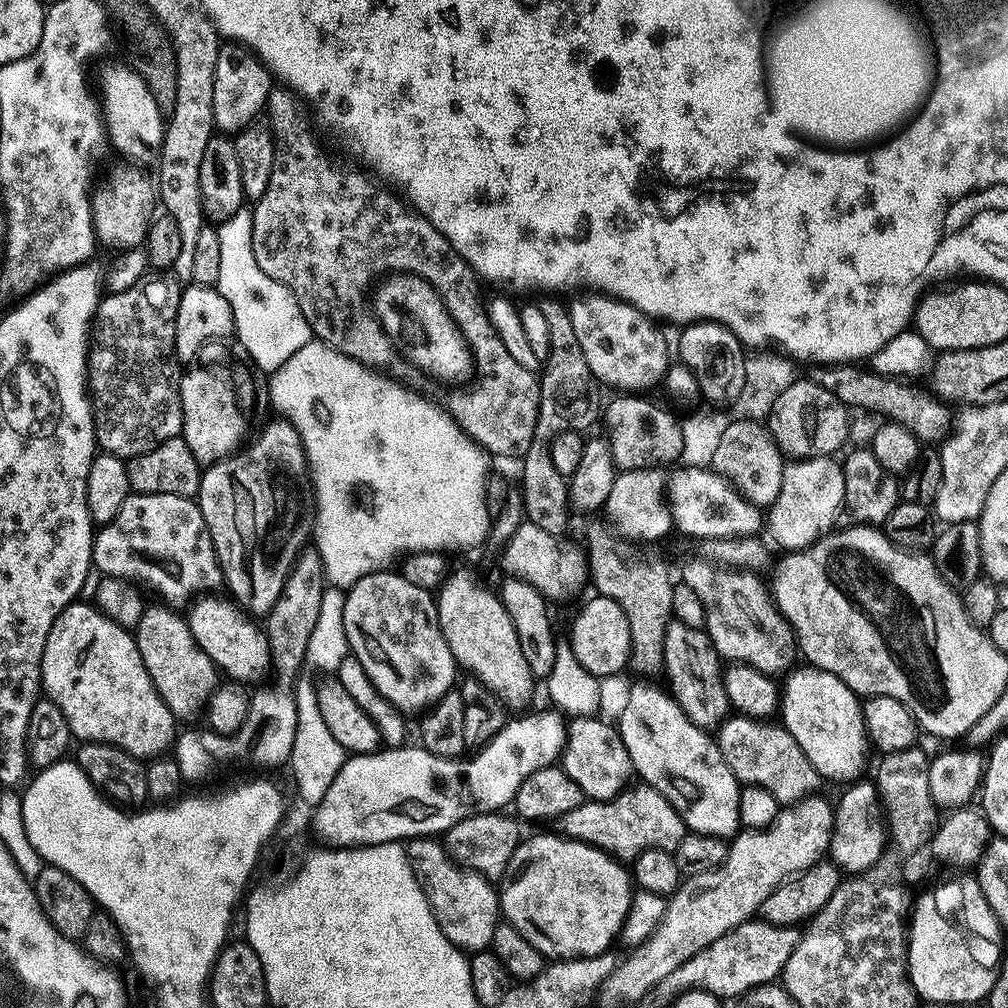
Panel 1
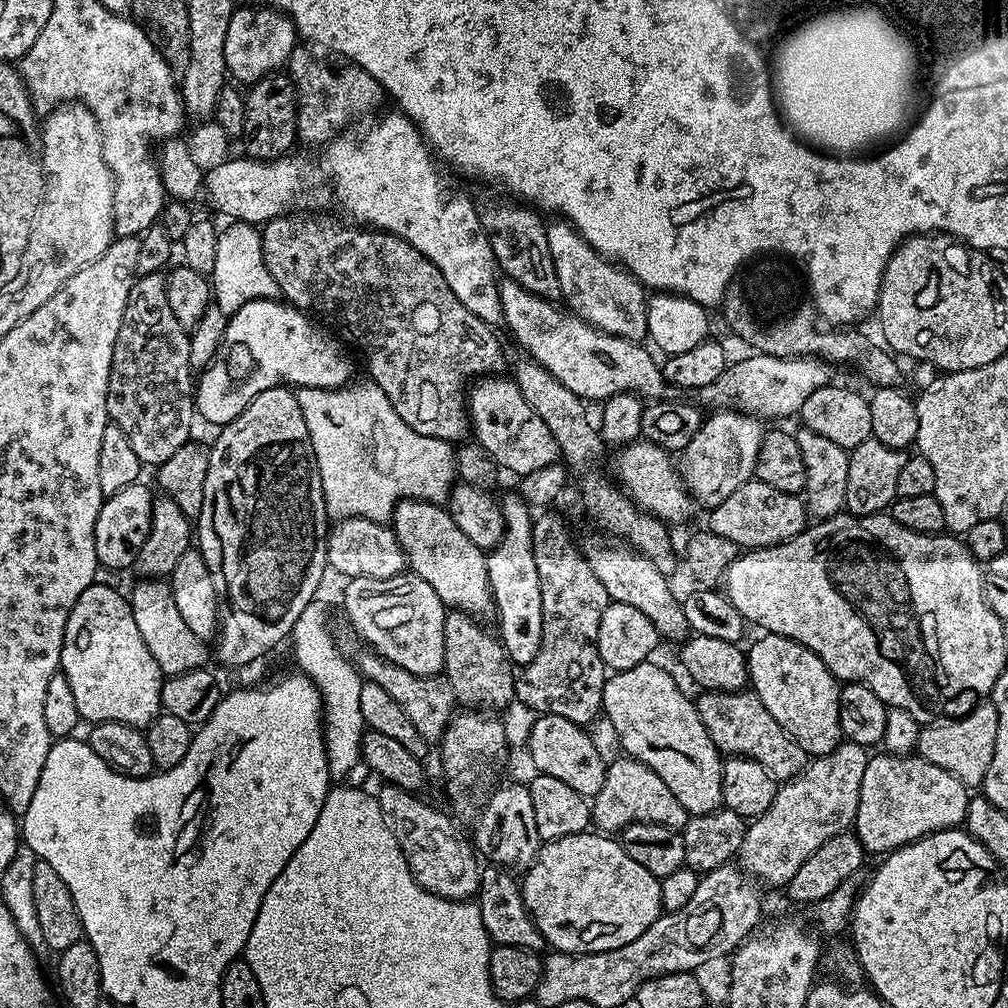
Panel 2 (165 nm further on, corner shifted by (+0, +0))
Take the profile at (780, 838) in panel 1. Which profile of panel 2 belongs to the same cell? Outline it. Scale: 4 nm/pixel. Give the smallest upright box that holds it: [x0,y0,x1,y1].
[738,742,869,886]

